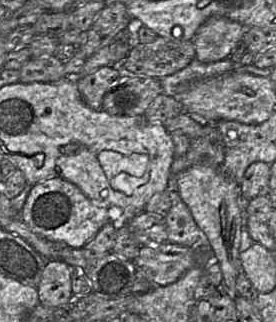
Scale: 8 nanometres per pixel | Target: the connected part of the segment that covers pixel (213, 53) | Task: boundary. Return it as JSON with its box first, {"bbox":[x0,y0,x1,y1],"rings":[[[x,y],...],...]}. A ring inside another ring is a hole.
{"bbox":[193,17,245,63],"rings":[[[210,17],[193,38],[195,59],[201,63],[212,63],[229,58],[241,42],[245,30],[240,23],[226,17]]]}

